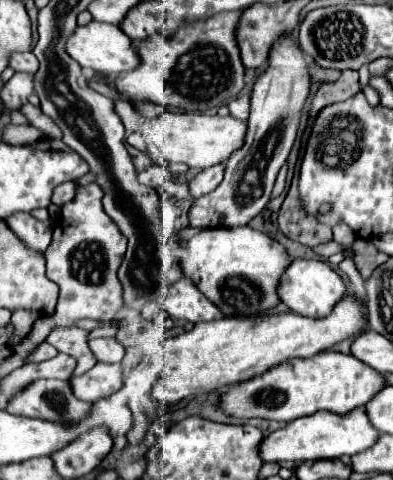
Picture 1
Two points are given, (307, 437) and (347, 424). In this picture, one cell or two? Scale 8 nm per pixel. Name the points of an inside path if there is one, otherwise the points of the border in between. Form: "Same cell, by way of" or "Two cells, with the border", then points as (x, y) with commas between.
Same cell, by way of (310, 433), (349, 433)

